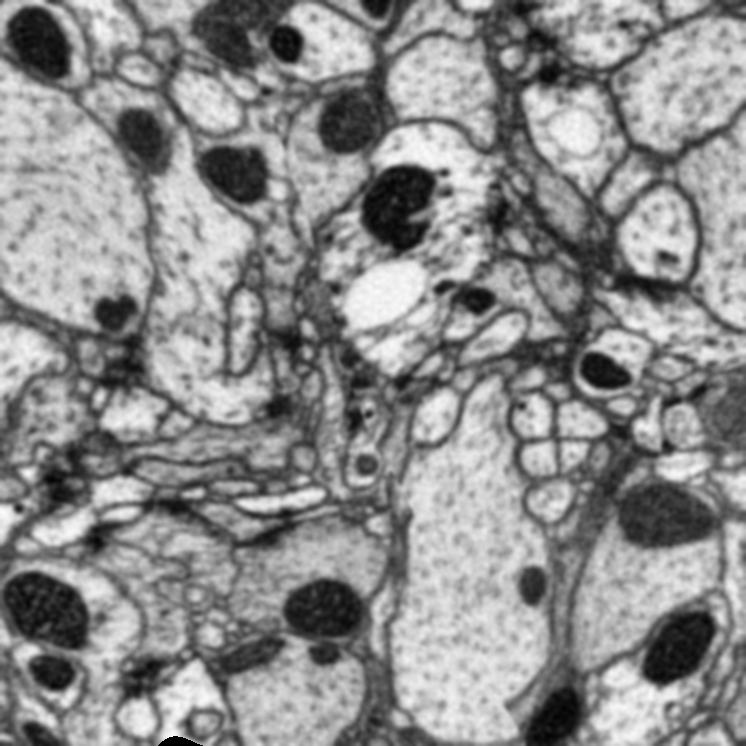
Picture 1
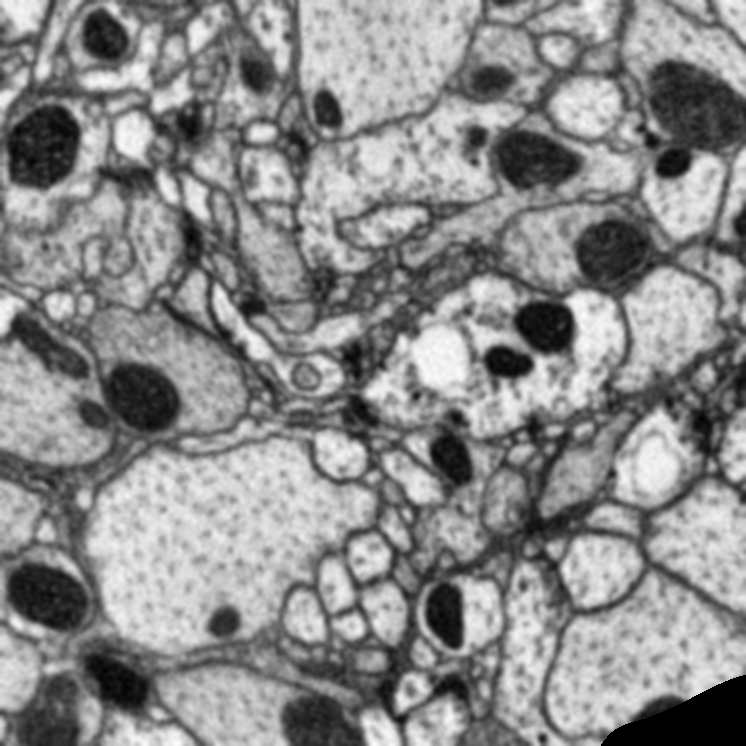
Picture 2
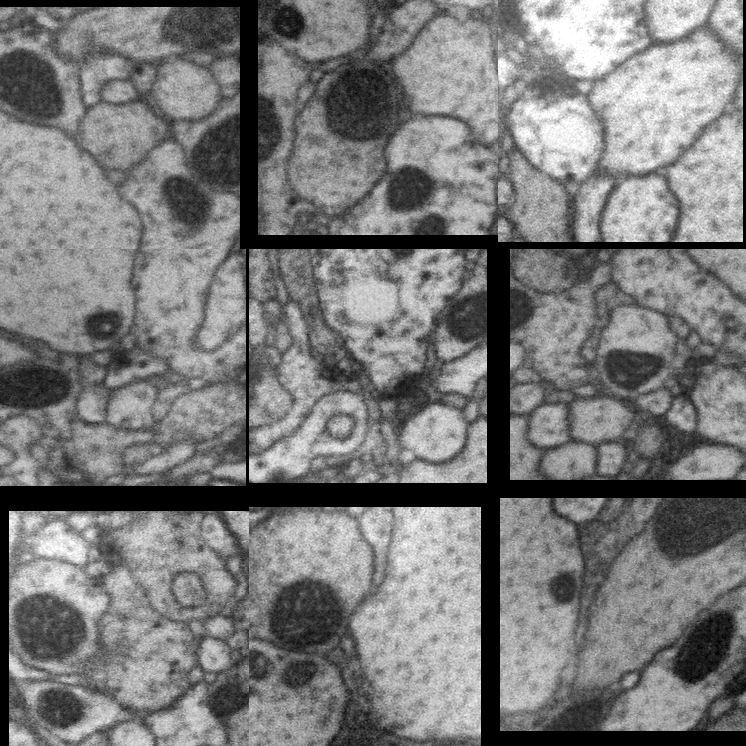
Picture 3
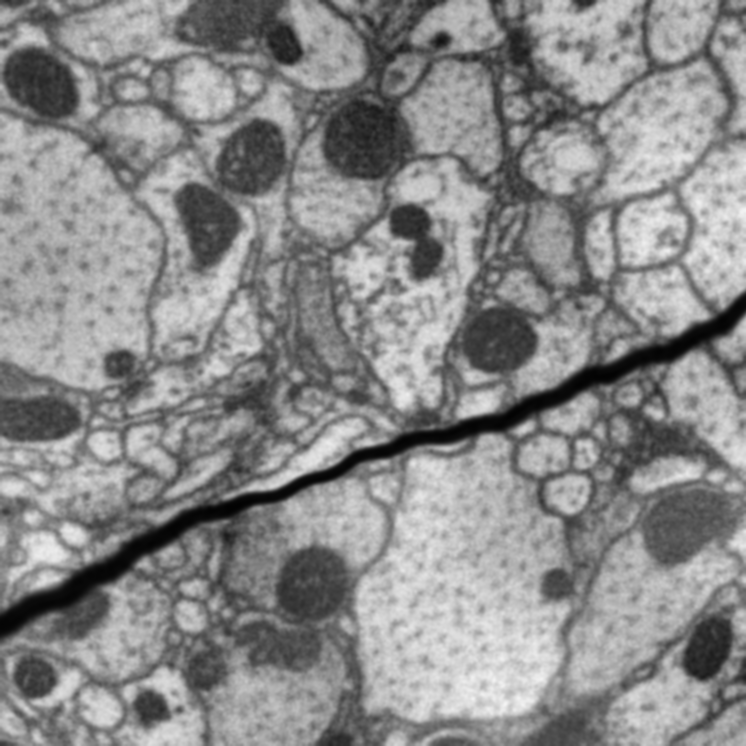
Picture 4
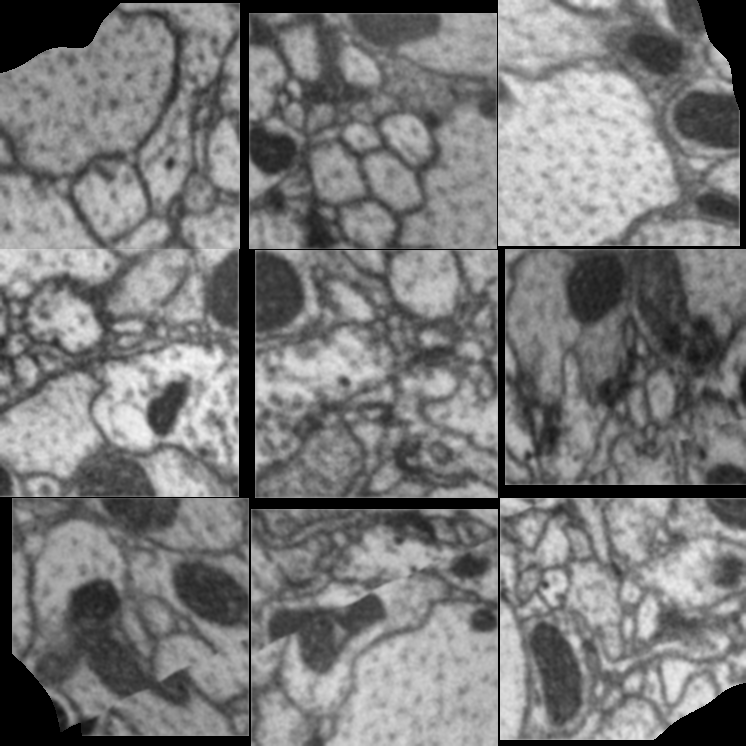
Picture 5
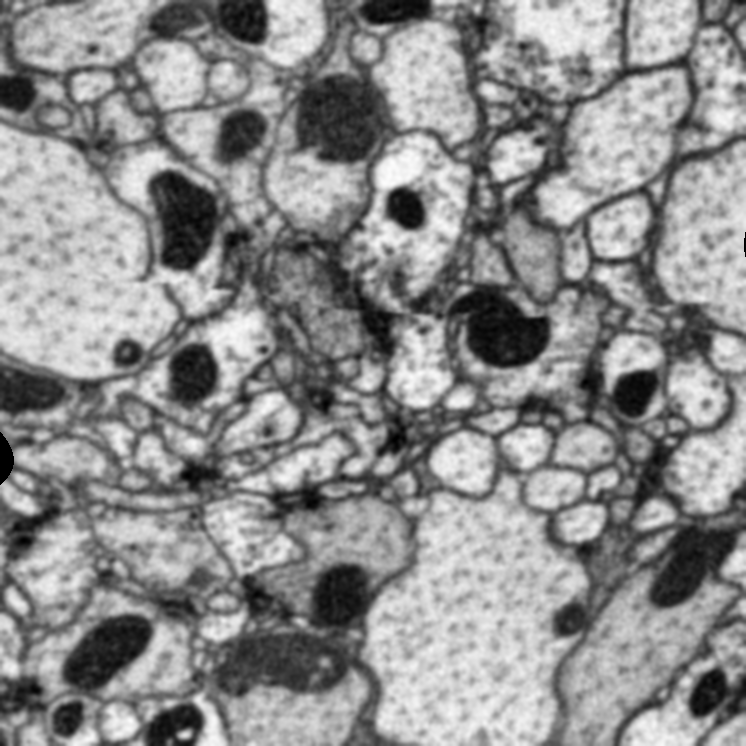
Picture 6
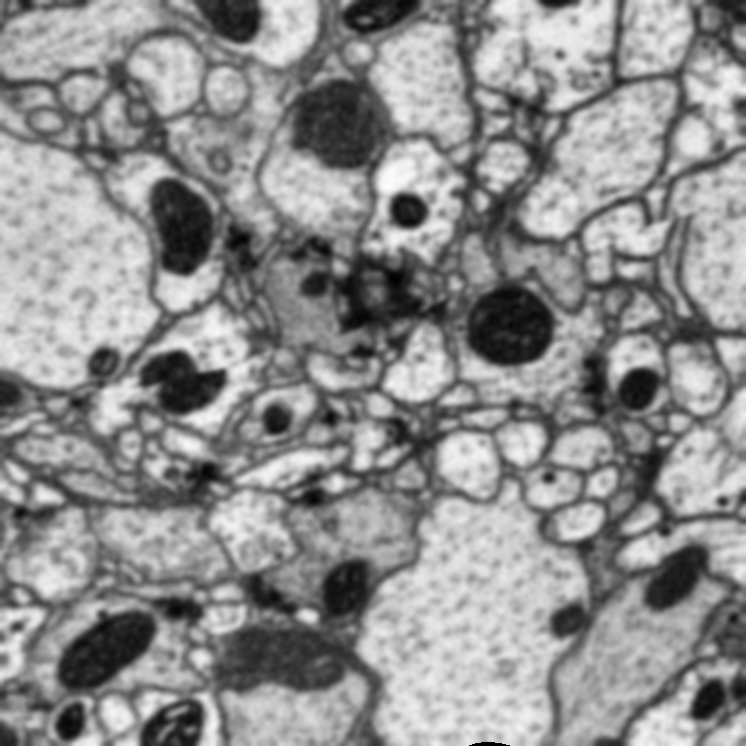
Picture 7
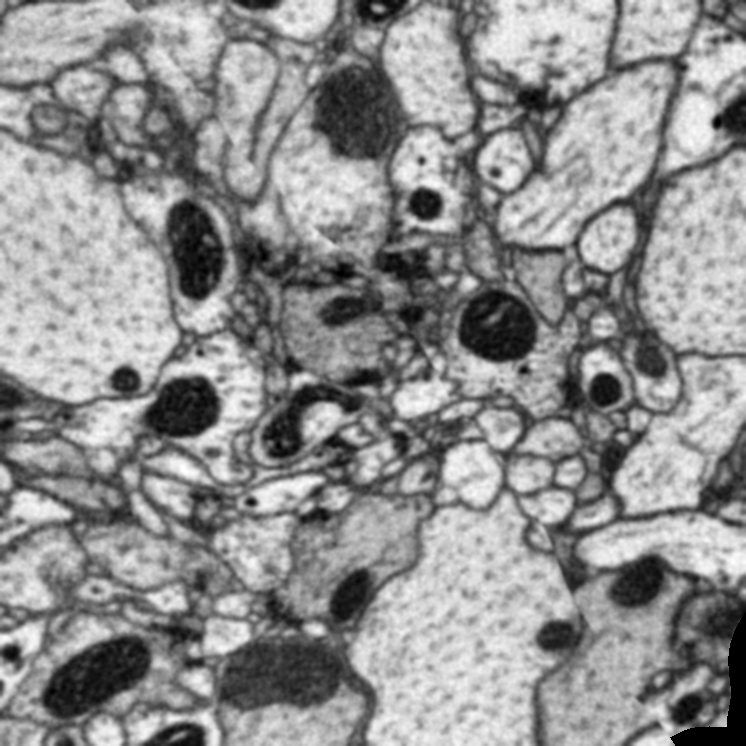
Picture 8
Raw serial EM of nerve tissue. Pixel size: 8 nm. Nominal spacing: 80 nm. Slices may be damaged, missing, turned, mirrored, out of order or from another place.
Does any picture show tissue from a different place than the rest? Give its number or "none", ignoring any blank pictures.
none

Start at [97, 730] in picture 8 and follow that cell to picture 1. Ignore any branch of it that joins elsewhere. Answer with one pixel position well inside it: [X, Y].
[137, 715]

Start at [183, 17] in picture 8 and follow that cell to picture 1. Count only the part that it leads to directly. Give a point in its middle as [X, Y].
[205, 103]

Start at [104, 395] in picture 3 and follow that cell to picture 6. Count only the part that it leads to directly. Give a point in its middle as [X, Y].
[120, 438]

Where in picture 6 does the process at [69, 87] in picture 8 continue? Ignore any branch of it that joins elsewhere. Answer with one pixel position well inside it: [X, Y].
[86, 88]

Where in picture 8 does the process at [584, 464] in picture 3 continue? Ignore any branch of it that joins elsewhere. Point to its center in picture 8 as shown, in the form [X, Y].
[525, 474]

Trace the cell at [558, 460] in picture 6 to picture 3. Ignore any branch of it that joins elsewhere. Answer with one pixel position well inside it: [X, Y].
[595, 421]

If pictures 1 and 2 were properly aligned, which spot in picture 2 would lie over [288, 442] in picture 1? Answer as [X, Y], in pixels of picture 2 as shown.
[301, 304]

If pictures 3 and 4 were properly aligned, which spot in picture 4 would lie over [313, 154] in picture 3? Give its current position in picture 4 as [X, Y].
[314, 186]

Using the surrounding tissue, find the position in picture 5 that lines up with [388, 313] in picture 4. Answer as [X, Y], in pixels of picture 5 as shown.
[268, 410]

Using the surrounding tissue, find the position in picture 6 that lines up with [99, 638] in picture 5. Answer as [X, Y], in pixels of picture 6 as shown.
[219, 11]

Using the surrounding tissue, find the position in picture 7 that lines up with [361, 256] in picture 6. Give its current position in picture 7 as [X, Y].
[359, 260]

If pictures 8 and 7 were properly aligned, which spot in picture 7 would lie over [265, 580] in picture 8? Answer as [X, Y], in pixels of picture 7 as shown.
[260, 561]

